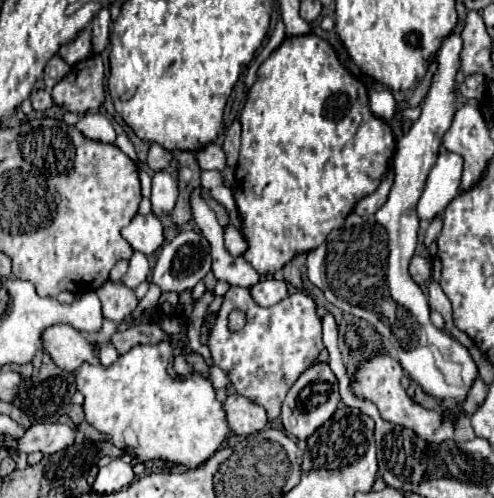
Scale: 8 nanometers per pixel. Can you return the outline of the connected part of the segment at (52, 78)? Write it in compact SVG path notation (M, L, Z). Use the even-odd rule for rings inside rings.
M54 55L54 57L48 61L46 69L44 69L44 83L46 83L46 89L50 89L54 83L58 83L58 79L62 79L68 71L70 71L68 63L66 63L60 55Z

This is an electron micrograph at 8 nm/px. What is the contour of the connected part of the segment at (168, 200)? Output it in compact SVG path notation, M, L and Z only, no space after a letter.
M158 171L152 177L152 213L162 217L162 215L170 215L176 207L176 199L178 199L178 183L176 179L166 173L166 171Z

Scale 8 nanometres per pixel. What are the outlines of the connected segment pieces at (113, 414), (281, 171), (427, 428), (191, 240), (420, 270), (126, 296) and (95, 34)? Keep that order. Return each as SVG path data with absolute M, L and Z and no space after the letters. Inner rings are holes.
M170 343L138 345L126 355L120 355L112 367L84 363L76 371L76 389L84 395L86 421L100 433L110 435L112 443L132 457L132 465L146 461L170 461L186 469L198 469L204 465L230 435L224 405L216 399L212 381L200 373L192 373L186 381L174 379L170 373Z
M312 33L286 37L260 65L240 123L242 147L232 191L242 219L242 235L248 241L244 259L260 273L260 279L270 279L294 255L322 245L326 235L352 213L354 203L378 187L396 151L396 141L388 123L370 113L366 87L346 71L332 45Z
M382 353L382 355L376 355L374 359L366 361L364 365L360 365L360 369L352 381L352 391L358 397L364 397L364 399L370 399L372 403L376 403L376 407L380 409L380 415L386 421L408 427L422 439L430 439L430 443L442 443L446 439L452 439L454 417L444 415L442 409L426 409L426 407L418 405L414 399L408 397L406 389L400 385L400 379L402 379L400 363L396 359L392 359L388 353Z
M182 231L172 243L162 247L158 261L156 261L156 267L154 267L154 273L152 273L152 281L164 293L172 291L172 293L180 295L184 291L192 291L194 285L198 281L202 281L208 271L210 271L210 245L208 245L208 241L196 231Z
M412 257L410 261L410 275L418 285L424 285L432 277L432 261L428 257Z
M106 281L96 293L98 293L100 301L102 301L104 317L112 319L114 323L120 323L138 305L138 297L134 295L134 291L130 287L126 287L126 285L122 285L122 283Z
M100 9L92 19L92 53L102 53L108 45L108 27L110 27L110 13L108 9Z

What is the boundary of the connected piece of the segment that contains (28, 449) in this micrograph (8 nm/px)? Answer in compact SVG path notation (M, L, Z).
M42 423L32 425L20 439L18 439L18 451L22 453L34 453L42 451L44 455L52 455L63 451L74 443L74 429L66 423Z

